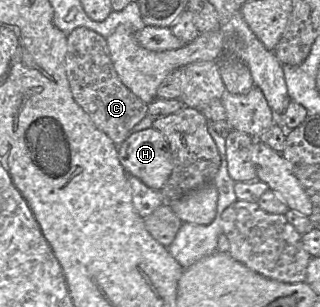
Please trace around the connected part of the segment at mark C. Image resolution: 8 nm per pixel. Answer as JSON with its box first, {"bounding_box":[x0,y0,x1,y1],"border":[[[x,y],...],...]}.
{"bounding_box":[65,27,148,146],"border":[[[77,27],[67,36],[65,70],[75,102],[116,146],[121,145],[132,134],[132,129],[147,116],[148,105],[120,81],[106,39],[96,32]]]}

